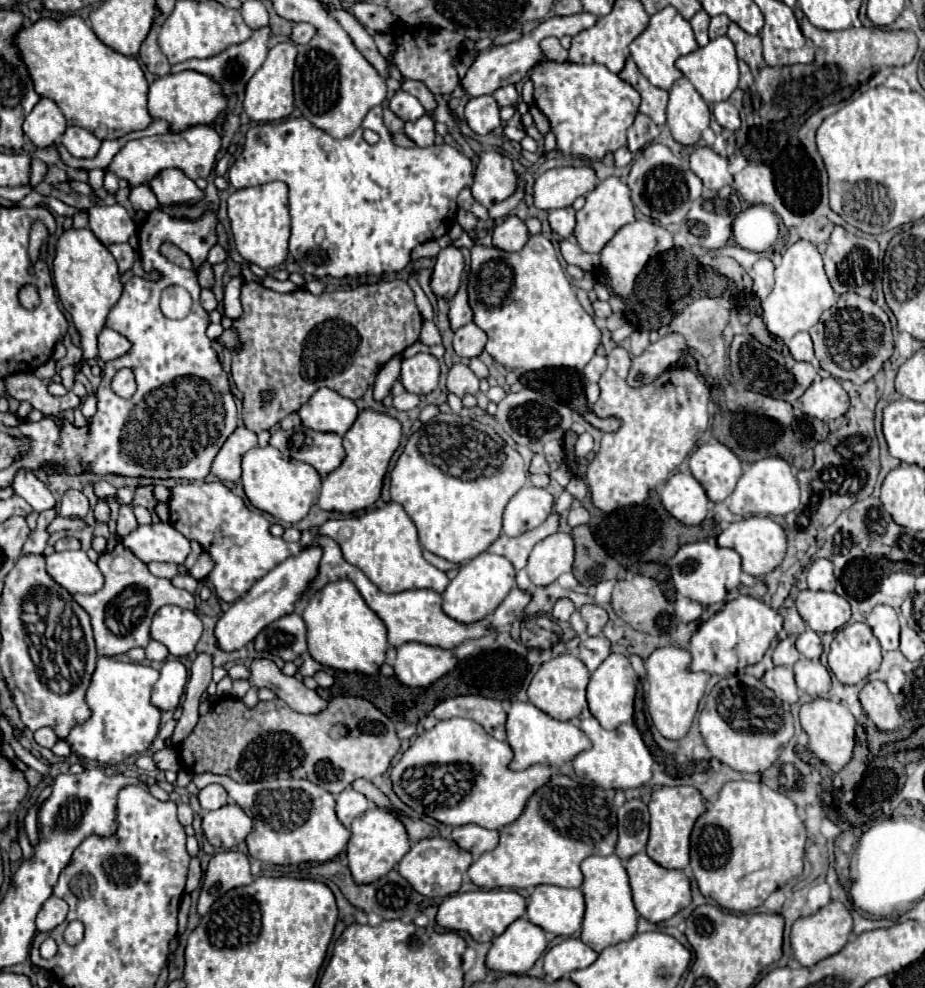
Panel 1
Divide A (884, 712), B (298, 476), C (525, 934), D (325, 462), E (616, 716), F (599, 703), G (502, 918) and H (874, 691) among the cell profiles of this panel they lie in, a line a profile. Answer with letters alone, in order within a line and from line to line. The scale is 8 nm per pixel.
A H
B
C
D
E F
G

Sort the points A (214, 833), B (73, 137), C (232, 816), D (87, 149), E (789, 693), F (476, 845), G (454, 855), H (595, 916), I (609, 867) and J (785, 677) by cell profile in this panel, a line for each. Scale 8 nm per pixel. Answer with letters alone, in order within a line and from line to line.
A C
B D
E J
F
G
H I

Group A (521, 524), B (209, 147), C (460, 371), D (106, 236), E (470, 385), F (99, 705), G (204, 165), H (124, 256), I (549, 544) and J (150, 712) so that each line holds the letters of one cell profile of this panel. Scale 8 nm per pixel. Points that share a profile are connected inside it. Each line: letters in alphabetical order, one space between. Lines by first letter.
A
B G
C E
D
F J
H
I

